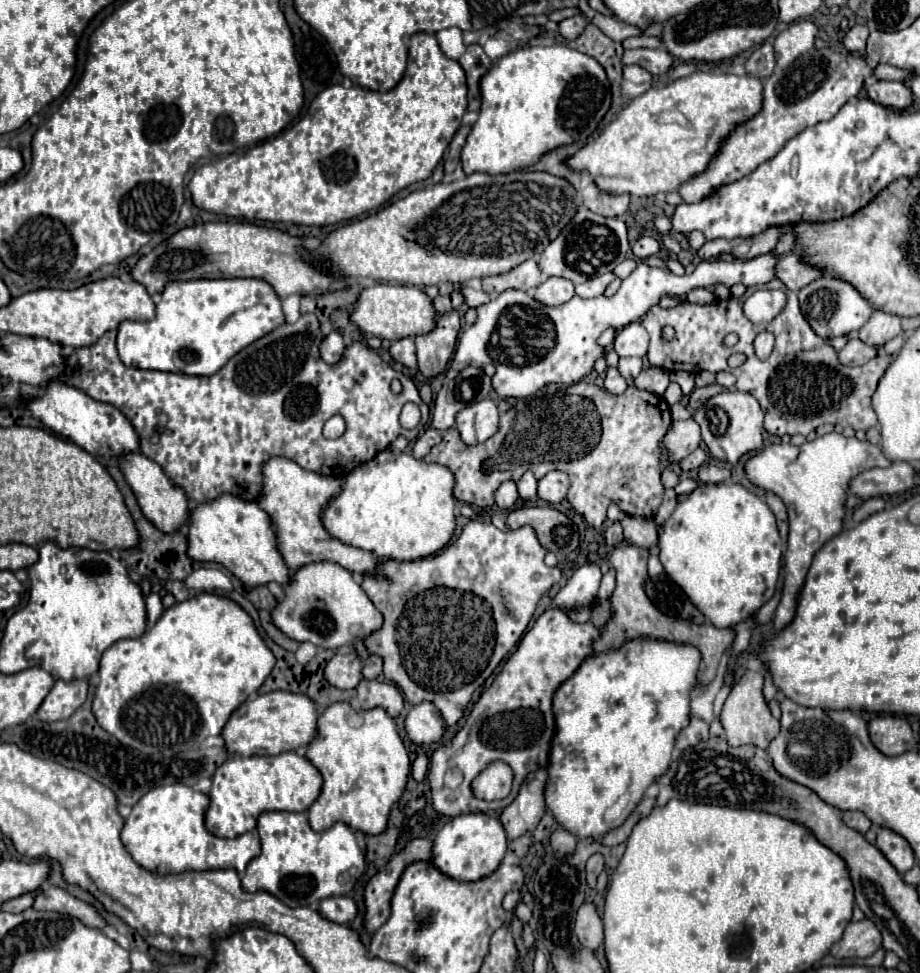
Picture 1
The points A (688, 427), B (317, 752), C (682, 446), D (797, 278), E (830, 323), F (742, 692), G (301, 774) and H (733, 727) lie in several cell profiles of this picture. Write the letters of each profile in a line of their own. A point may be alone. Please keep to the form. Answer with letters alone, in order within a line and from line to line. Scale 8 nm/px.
A C
B
D
E
F H
G

